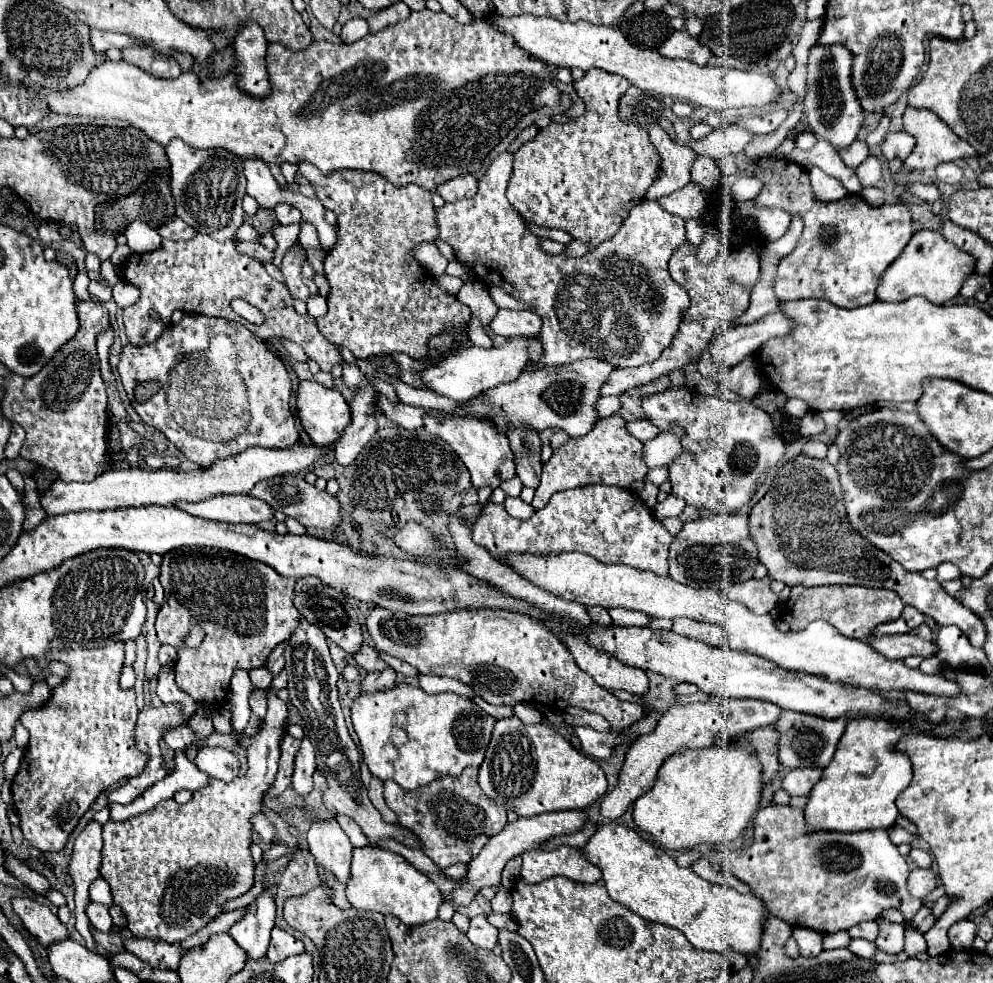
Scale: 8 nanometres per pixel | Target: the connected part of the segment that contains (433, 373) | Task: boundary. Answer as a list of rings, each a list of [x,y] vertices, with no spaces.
[[[509,337],[505,345],[491,347],[491,349],[481,349],[477,345],[471,345],[465,351],[459,351],[443,359],[439,365],[425,369],[421,377],[431,391],[437,391],[439,395],[451,397],[455,401],[467,401],[487,389],[493,389],[493,387],[499,387],[501,383],[511,383],[513,379],[517,379],[531,361],[527,349],[535,339],[537,337]]]

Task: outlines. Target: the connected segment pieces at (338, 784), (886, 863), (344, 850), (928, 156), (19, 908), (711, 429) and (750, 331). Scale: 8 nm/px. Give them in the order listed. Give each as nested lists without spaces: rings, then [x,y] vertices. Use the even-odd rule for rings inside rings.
[[[303,617],[295,629],[295,633],[289,637],[289,645],[285,649],[285,671],[289,675],[289,699],[291,703],[299,709],[307,737],[311,739],[317,755],[317,769],[325,775],[327,779],[327,791],[323,793],[323,803],[327,811],[337,817],[337,815],[347,815],[351,817],[367,835],[369,845],[377,845],[381,839],[395,839],[397,843],[423,851],[421,841],[403,825],[389,827],[389,823],[381,821],[379,811],[373,807],[373,803],[367,797],[367,787],[361,783],[359,777],[359,749],[355,747],[345,719],[343,711],[337,699],[337,669],[329,657],[329,647],[323,631],[317,625],[307,623]]]
[[[771,803],[771,805],[767,805],[765,809],[759,809],[759,811],[757,811],[755,821],[753,821],[753,833],[755,833],[755,837],[753,837],[753,843],[751,843],[751,847],[749,847],[747,851],[743,851],[743,853],[741,853],[741,851],[731,853],[731,873],[733,873],[737,879],[741,879],[743,883],[747,883],[747,885],[751,887],[751,893],[757,895],[759,899],[763,899],[765,905],[769,907],[769,911],[771,911],[773,915],[777,915],[779,919],[787,921],[787,923],[793,925],[793,927],[807,927],[807,929],[815,929],[815,931],[819,931],[819,933],[837,933],[837,931],[849,931],[849,927],[857,925],[857,923],[861,923],[861,921],[875,919],[875,915],[881,913],[883,909],[897,909],[897,911],[901,911],[901,915],[903,915],[903,925],[905,925],[905,953],[907,953],[909,957],[915,957],[917,953],[927,951],[927,943],[925,943],[923,933],[921,933],[921,931],[917,933],[915,927],[913,927],[913,923],[911,923],[911,921],[913,921],[913,915],[919,911],[919,907],[923,905],[923,901],[921,901],[921,899],[913,899],[913,897],[909,895],[907,885],[905,885],[907,875],[909,875],[907,861],[905,861],[905,857],[901,857],[901,853],[897,851],[897,845],[893,845],[893,843],[889,841],[889,835],[887,835],[885,829],[869,829],[869,831],[859,831],[859,833],[809,831],[807,825],[805,825],[803,809],[795,809],[795,807],[791,807],[791,805]]]
[[[323,819],[313,823],[307,833],[307,843],[311,855],[315,857],[315,863],[329,869],[341,883],[347,883],[353,845],[335,823],[335,819]]]
[[[907,107],[905,113],[903,113],[903,129],[917,139],[917,145],[915,145],[915,151],[905,159],[905,165],[903,165],[901,173],[931,169],[931,167],[937,167],[939,163],[945,163],[945,161],[955,161],[955,159],[961,159],[961,157],[967,157],[967,155],[977,155],[975,149],[967,141],[959,139],[949,129],[949,125],[941,123],[941,119],[937,119],[937,115],[933,115],[933,111]]]
[[[15,897],[13,899],[13,909],[21,917],[23,925],[27,927],[27,931],[43,947],[51,947],[53,943],[65,941],[65,939],[71,937],[67,927],[43,903],[37,903],[37,901],[27,899],[27,897]]]
[[[667,389],[659,395],[645,397],[643,411],[661,431],[669,431],[673,421],[687,431],[681,459],[669,467],[669,481],[673,495],[693,507],[715,513],[739,511],[751,501],[763,477],[785,453],[785,445],[775,435],[769,415],[753,403],[731,403],[689,389]]]
[[[775,311],[751,325],[731,327],[711,343],[711,363],[717,369],[735,367],[737,363],[747,359],[749,353],[755,353],[767,339],[787,335],[789,329],[791,323],[781,311]]]

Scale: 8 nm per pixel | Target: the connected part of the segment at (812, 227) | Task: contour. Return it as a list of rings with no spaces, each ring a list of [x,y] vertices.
[[[759,159],[755,161],[753,175],[763,181],[761,193],[755,197],[755,203],[761,207],[781,207],[787,213],[801,213],[805,227],[797,247],[779,263],[775,277],[775,295],[779,301],[797,301],[797,299],[825,299],[835,303],[837,307],[855,309],[861,305],[869,305],[877,299],[875,289],[881,275],[887,267],[901,255],[905,245],[913,237],[913,225],[909,209],[903,203],[889,203],[883,207],[869,207],[861,195],[847,195],[841,201],[817,203],[811,193],[809,177],[805,167],[789,163],[785,159]]]

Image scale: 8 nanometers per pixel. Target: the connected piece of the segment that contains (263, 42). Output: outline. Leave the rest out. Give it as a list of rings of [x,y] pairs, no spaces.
[[[247,21],[245,27],[237,33],[235,41],[231,43],[237,55],[237,69],[235,73],[241,77],[239,87],[243,87],[249,95],[269,95],[269,79],[265,73],[265,51],[267,51],[267,39],[263,35],[263,29]]]

